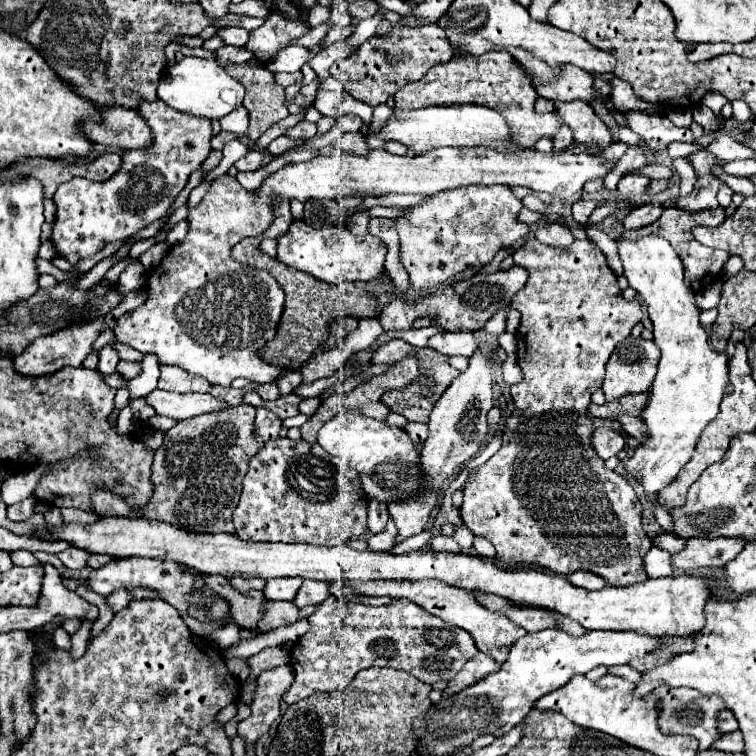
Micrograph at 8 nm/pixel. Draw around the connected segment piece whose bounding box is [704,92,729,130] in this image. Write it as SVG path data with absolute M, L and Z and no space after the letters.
M716 92L708 95L706 98L704 97L704 105L709 107L719 119L719 125L721 125L720 130L723 129L724 123L726 122L725 118L720 113L721 107L728 101L729 100L725 96Z

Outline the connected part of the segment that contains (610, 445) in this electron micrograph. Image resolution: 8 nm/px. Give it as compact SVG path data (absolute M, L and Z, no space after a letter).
M599 427L591 435L591 445L593 445L593 449L597 451L597 455L601 459L609 459L609 457L617 455L625 447L625 437L619 431Z

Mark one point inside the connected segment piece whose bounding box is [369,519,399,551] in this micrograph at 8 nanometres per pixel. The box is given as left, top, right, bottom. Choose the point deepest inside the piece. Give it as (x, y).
(383, 541)

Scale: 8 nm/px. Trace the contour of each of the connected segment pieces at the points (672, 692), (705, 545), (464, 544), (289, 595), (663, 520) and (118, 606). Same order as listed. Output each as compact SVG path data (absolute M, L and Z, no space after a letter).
M659 687L652 691L654 695L661 697L661 703L663 703L663 713L659 717L659 725L661 725L661 731L665 733L681 733L681 735L691 735L695 739L699 739L703 751L707 747L711 747L719 737L719 729L717 729L717 715L725 709L725 701L717 695L711 695L711 697L705 697L701 695L699 691L677 687L673 689L665 689Z
M691 537L687 539L687 547L673 555L675 575L685 571L705 569L705 567L723 567L727 561L735 559L745 547L745 539L733 537Z
M465 525L457 527L457 531L455 531L455 539L457 539L457 543L461 545L463 551L467 551L467 549L473 545L473 537L475 537L475 535L473 535Z
M297 577L267 579L265 587L263 587L263 597L267 601L291 601L301 583L303 583L303 579L297 579Z
M659 504L655 508L655 517L657 523L664 529L665 532L672 533L674 523L668 511L665 511Z
M113 591L113 595L107 599L107 603L113 607L113 611L117 613L117 611L121 611L121 609L125 609L131 601L135 601L137 597L133 597L133 595L129 595L127 591Z

